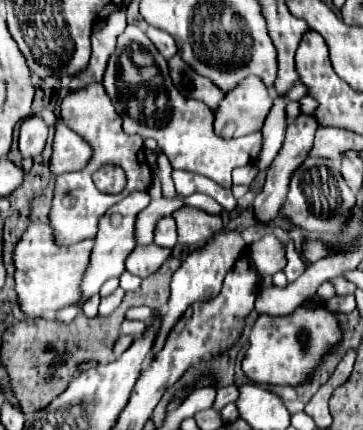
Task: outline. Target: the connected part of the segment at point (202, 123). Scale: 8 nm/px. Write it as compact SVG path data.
M128 24L126 30L118 36L118 44L116 44L116 52L110 56L108 60L108 68L106 68L106 74L104 74L104 88L108 92L108 96L114 100L114 108L116 112L122 116L122 128L126 134L140 134L142 138L154 138L158 142L158 146L164 150L164 154L168 156L170 164L174 170L186 170L186 172L196 172L196 174L202 174L210 180L214 180L216 184L220 184L222 188L230 188L232 186L232 178L230 178L230 172L238 166L246 166L248 162L256 162L260 152L262 152L262 134L260 132L254 132L254 134L248 134L248 136L242 136L238 140L224 140L220 136L214 134L214 128L212 128L212 120L214 120L214 112L198 102L198 100L192 100L192 98L184 98L178 90L166 90L166 96L168 96L168 102L166 102L166 112L160 112L160 116L154 120L154 116L146 118L144 114L138 114L138 118L132 118L130 114L124 112L122 108L122 100L118 98L118 86L116 86L116 80L118 80L118 62L116 62L116 56L122 54L132 42L140 44L144 50L148 50L152 56L160 56L158 50L154 48L154 44L148 40L148 36L136 26L136 24Z

